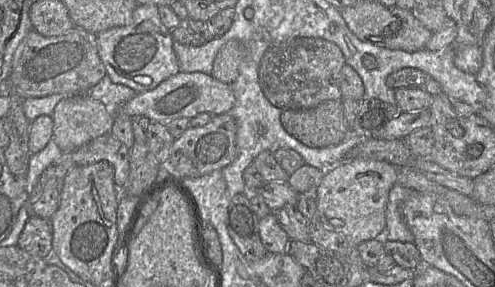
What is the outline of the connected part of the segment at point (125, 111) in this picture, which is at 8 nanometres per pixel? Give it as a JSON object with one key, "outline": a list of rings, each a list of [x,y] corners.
{"outline":[[[179,72],[161,82],[153,90],[137,93],[133,99],[121,105],[114,115],[145,116],[150,121],[166,125],[174,119],[190,119],[200,113],[225,114],[234,104],[235,95],[231,85],[216,80],[212,74]]]}

